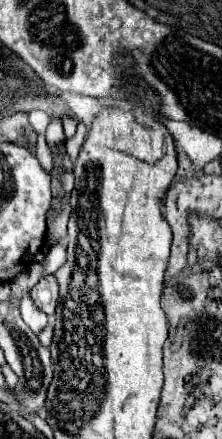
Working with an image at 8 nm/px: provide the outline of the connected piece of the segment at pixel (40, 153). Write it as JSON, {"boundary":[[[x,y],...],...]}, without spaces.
{"boundary":[[[38,134],[38,144],[36,144],[36,158],[38,158],[40,166],[42,166],[46,172],[52,168],[52,154],[50,154],[50,148],[46,146],[44,134]]]}

